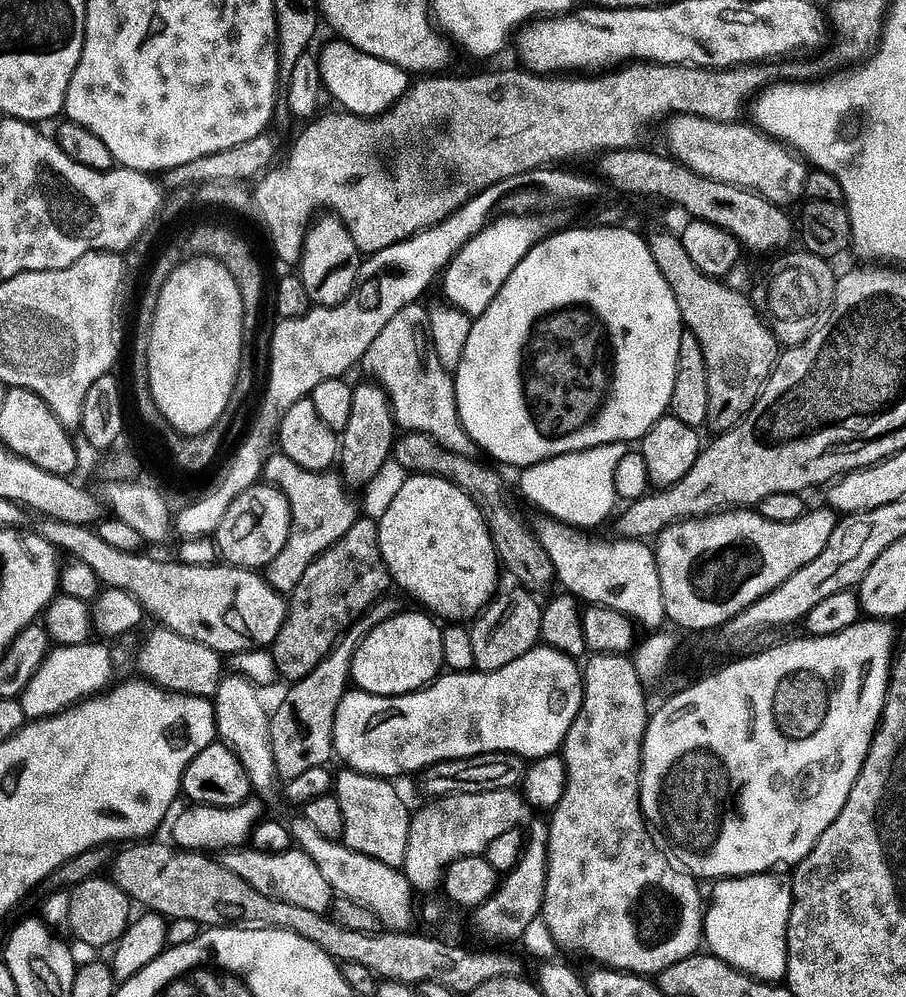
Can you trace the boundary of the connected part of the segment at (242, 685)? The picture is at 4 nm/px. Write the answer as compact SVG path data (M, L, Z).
M231 674L223 677L214 697L216 728L219 739L239 757L253 789L259 792L272 792L276 788L278 773L272 748L272 726L259 689L244 676Z

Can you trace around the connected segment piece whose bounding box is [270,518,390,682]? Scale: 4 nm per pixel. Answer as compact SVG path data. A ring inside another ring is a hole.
M357 519L355 526L334 546L330 546L330 550L326 550L326 554L319 556L314 562L314 566L310 566L310 570L306 570L302 582L298 582L296 589L290 593L288 617L270 649L279 672L279 679L284 682L285 680L288 680L287 682L305 680L340 643L344 633L361 616L367 616L369 610L378 601L389 595L388 584L390 588L388 567L382 558L379 523L375 519Z

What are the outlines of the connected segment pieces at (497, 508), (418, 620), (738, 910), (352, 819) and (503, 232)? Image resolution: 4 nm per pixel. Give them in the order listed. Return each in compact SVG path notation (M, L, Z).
M420 432L401 435L394 447L394 464L405 468L405 473L436 475L451 479L479 506L494 538L501 565L517 579L516 582L533 594L541 594L546 580L553 581L555 572L550 556L541 547L535 533L526 526L521 516L508 504L508 494L503 478L494 470L480 464L481 461L462 457L444 450L428 436Z
M401 611L372 629L358 646L351 683L375 696L405 696L427 688L444 668L442 628L427 611Z
M747 882L725 887L712 908L712 944L719 955L752 973L776 974L784 967L784 937L788 930L790 896L785 892L771 892L764 882Z
M340 770L336 776L334 797L339 805L338 828L342 838L354 850L360 850L367 856L377 858L399 857L405 847L405 829L396 828L396 824L407 825L410 811L404 805L402 797L396 793L391 779L382 776L367 776L361 772Z
M504 214L485 226L443 271L444 296L448 299L445 301L457 312L463 312L469 318L486 314L490 302L494 302L510 274L514 274L514 270L526 258L526 254L530 254L530 250L534 250L534 246L541 244L549 235L550 229L539 218L536 214Z

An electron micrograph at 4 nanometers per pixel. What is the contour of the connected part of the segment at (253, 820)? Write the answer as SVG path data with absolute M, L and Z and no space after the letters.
M250 798L245 803L228 808L195 805L187 806L188 808L184 810L173 809L165 823L159 825L158 832L161 834L159 837L164 840L169 839L175 847L183 851L203 854L218 854L216 852L238 848L251 841L254 830L265 817L264 806L256 799L258 798Z

